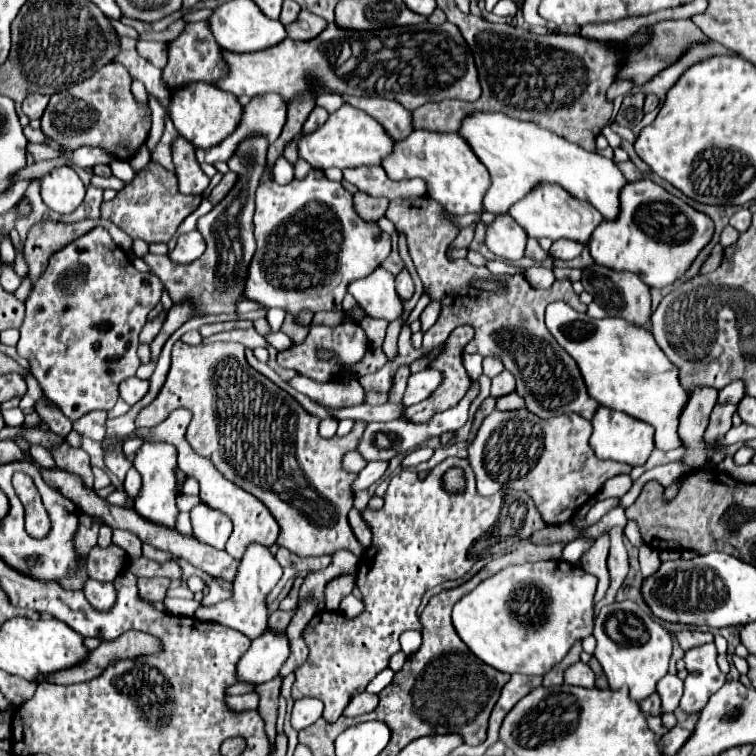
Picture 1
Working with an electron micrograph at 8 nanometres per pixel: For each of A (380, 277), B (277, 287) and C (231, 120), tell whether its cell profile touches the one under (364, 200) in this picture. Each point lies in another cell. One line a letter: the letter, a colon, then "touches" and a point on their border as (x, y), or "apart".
A: apart
B: touches (358, 214)
C: apart

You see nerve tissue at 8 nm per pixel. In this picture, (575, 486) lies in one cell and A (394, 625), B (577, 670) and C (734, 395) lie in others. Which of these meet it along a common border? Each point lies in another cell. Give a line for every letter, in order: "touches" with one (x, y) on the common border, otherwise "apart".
A: touches (506, 487)
B: apart
C: apart

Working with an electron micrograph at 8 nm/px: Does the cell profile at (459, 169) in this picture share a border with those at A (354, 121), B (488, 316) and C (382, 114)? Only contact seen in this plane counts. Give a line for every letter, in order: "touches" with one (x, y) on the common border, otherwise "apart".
A: touches (389, 155)
B: touches (436, 201)
C: touches (406, 136)

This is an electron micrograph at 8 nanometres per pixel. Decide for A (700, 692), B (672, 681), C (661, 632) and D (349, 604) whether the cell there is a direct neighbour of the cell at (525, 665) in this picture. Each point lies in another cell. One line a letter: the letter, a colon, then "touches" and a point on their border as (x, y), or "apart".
A: apart
B: apart
C: touches (593, 621)
D: apart

